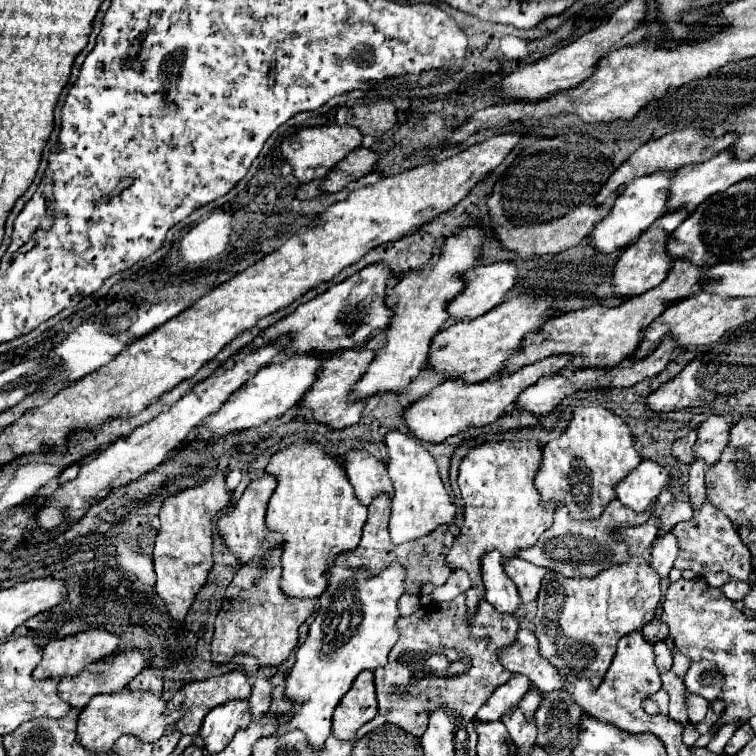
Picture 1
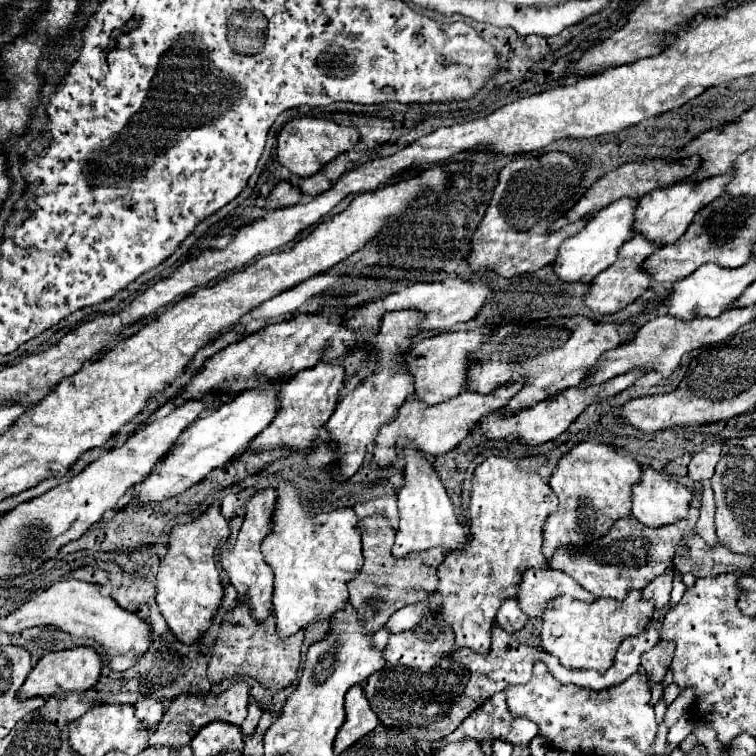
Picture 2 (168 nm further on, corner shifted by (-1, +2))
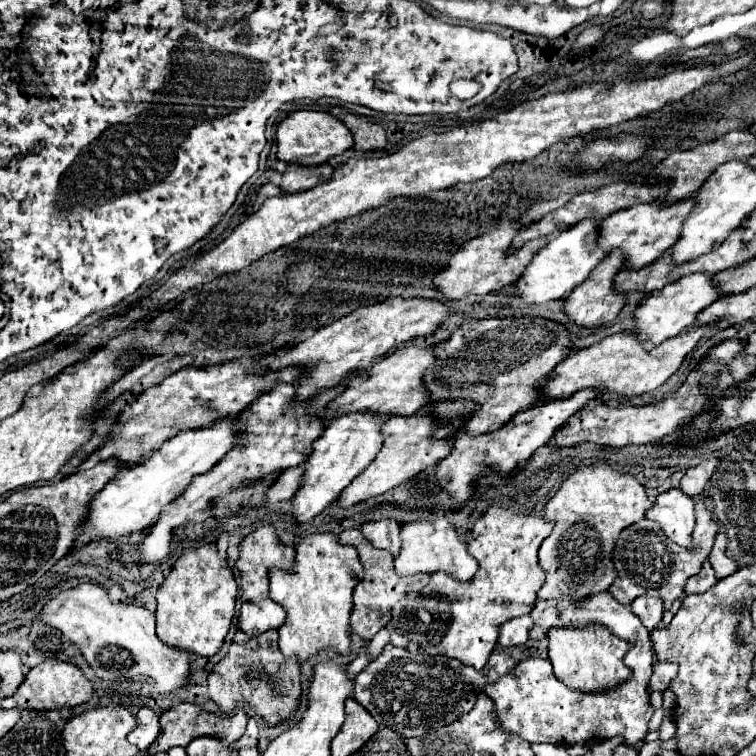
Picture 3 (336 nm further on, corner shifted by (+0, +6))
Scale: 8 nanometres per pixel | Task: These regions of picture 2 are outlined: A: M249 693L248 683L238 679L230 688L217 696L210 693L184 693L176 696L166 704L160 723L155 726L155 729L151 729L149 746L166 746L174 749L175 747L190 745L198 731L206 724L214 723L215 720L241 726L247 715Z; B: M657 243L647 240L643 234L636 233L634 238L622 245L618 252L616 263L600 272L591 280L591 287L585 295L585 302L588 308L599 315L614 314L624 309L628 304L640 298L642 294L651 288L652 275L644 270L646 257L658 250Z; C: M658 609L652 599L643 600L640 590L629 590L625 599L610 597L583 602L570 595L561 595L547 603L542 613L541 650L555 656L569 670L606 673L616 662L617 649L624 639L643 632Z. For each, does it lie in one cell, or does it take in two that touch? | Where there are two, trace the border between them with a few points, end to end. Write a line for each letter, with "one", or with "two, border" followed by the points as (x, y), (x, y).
A: one
B: one
C: one

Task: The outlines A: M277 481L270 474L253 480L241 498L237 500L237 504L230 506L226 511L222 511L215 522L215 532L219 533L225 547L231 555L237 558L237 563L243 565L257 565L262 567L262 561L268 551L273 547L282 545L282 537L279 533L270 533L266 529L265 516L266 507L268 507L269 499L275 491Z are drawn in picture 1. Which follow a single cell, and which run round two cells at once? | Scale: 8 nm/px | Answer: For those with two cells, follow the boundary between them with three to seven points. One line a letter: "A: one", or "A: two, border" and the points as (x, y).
A: one

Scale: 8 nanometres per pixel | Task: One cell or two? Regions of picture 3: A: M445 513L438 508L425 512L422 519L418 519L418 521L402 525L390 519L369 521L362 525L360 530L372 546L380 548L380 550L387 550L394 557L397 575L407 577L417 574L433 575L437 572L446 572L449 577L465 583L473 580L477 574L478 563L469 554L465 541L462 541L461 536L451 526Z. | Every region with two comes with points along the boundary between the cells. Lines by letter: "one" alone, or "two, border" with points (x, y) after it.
A: two, border (400, 525), (399, 550), (395, 557)

